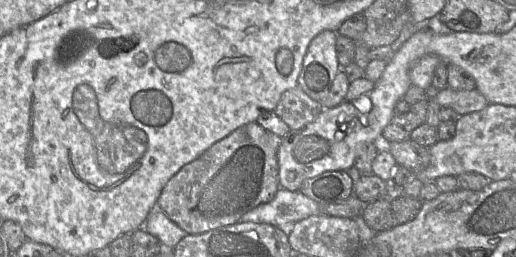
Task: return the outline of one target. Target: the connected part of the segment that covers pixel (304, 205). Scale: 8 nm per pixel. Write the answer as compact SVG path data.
M280 188L274 198L244 214L239 222L267 223L283 231L287 236L296 222L309 216L322 214L321 206L298 191Z

